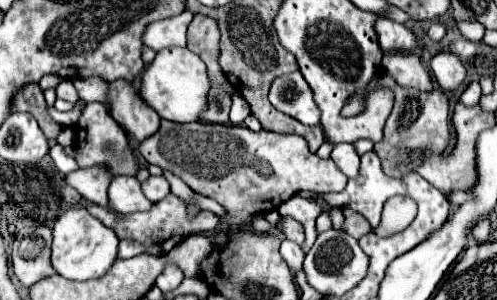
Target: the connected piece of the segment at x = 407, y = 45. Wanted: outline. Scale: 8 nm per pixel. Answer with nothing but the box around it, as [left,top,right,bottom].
[376,19,418,53]

